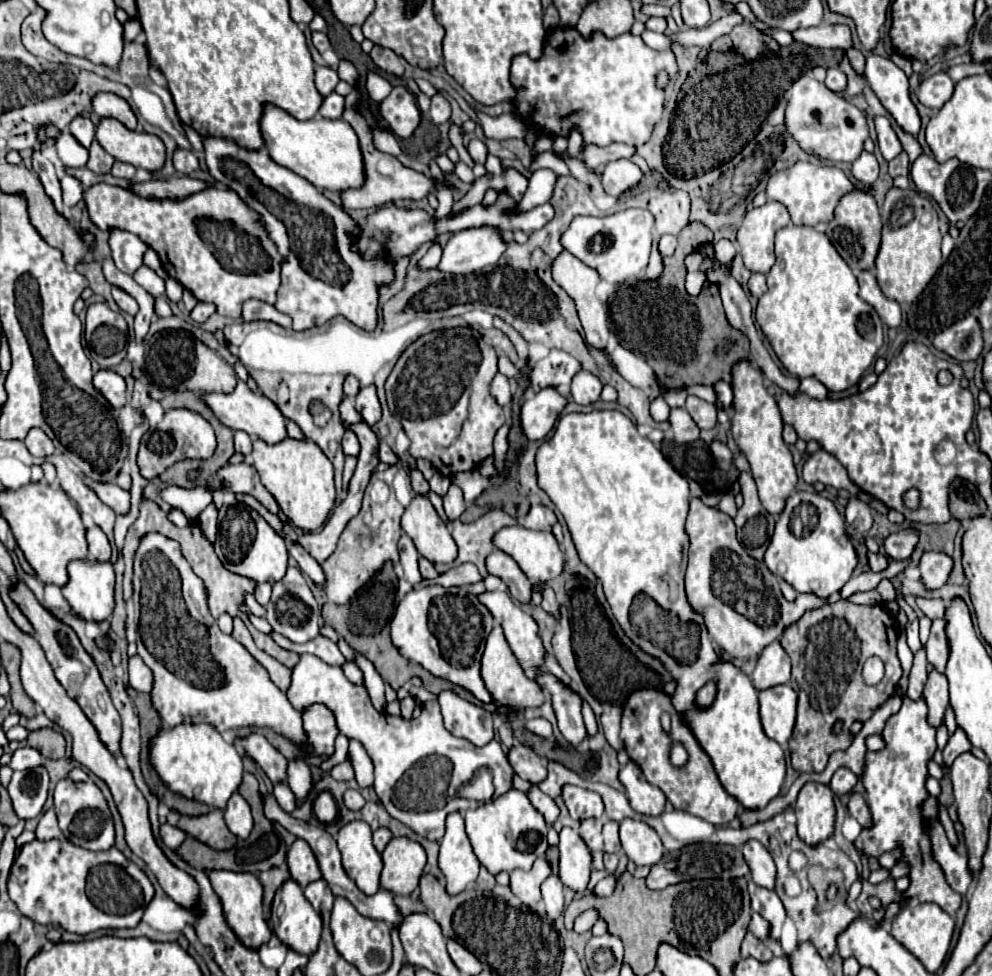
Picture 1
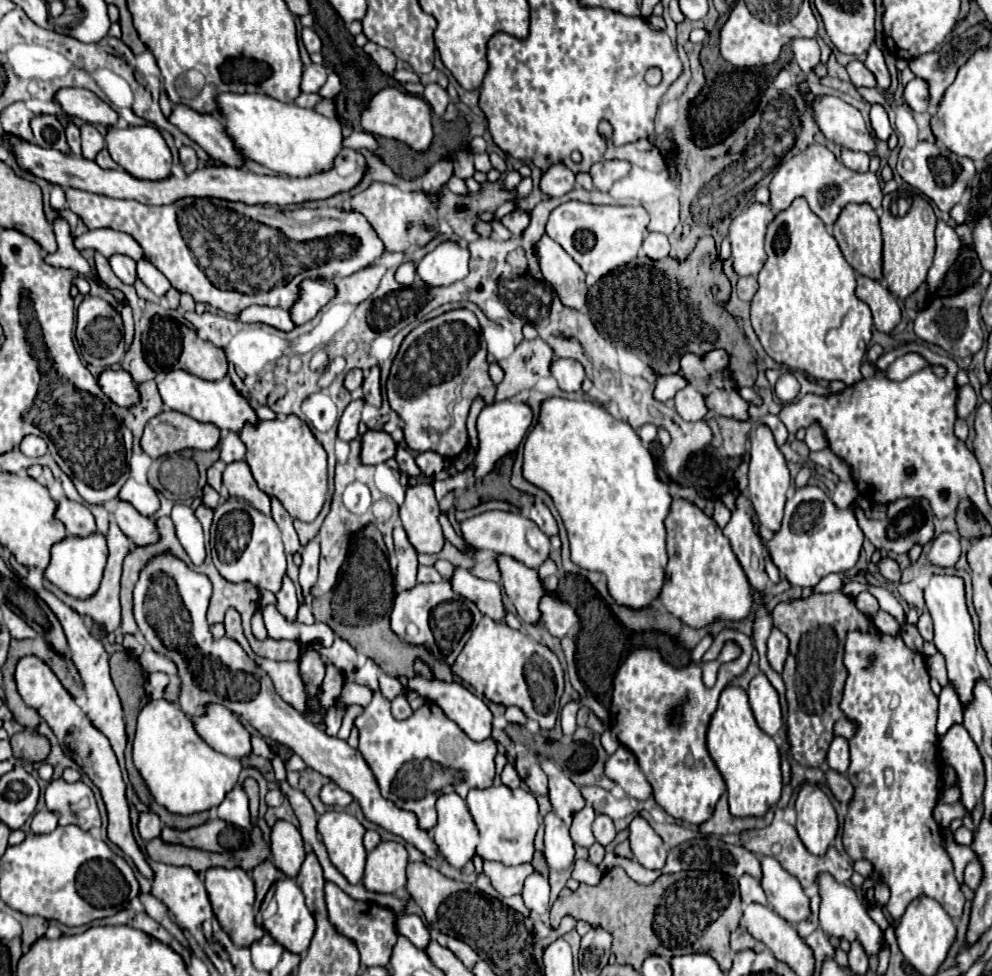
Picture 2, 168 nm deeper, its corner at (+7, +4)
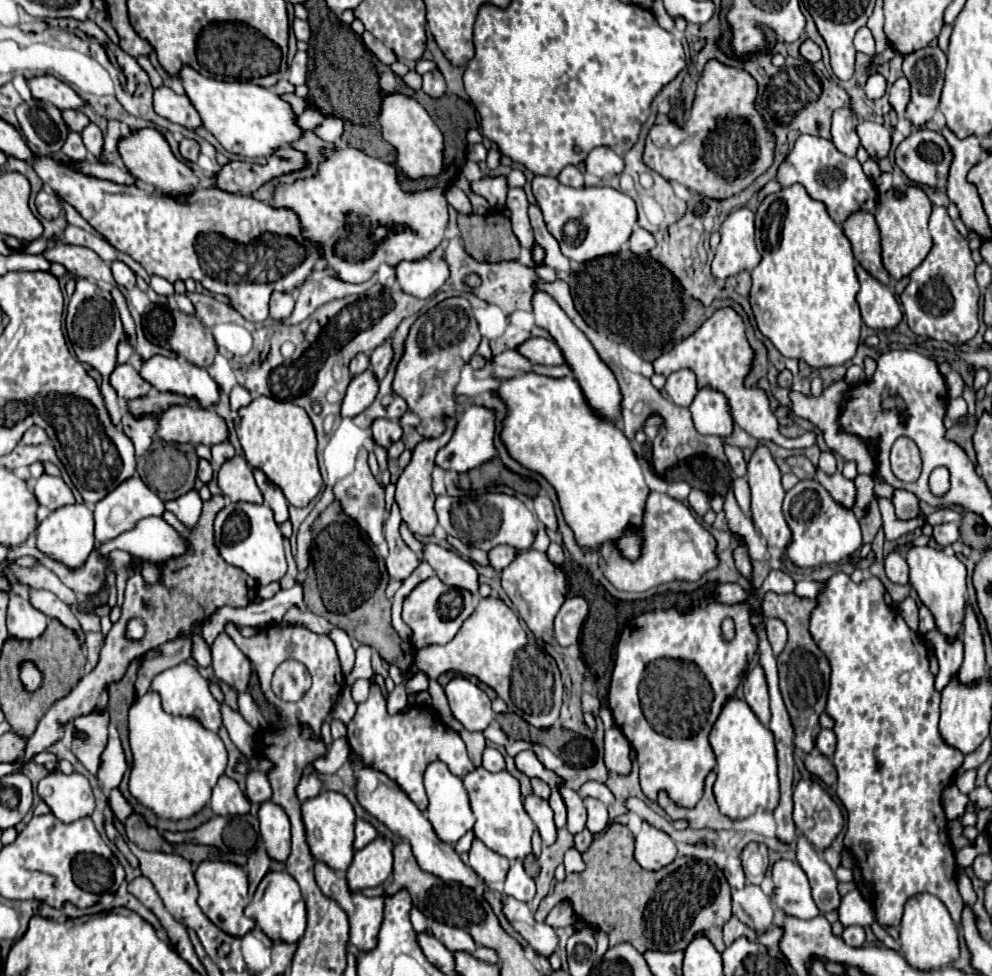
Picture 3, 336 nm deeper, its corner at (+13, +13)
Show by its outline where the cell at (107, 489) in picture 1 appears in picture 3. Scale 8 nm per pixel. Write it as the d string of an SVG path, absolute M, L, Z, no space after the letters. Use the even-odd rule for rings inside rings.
M146 516L146 520L138 520L130 532L122 532L122 536L106 542L104 552L126 550L136 558L160 564L172 556L184 554L184 544L186 542L176 534L176 530L162 518Z

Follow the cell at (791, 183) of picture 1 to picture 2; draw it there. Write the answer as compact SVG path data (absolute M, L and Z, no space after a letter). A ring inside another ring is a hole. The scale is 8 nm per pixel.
M810 145L796 157L784 161L770 183L770 207L774 211L784 211L796 197L804 197L810 209L826 223L828 231L848 203L868 203L872 209L878 209L882 203L880 181L874 173L856 173L846 169L826 145Z

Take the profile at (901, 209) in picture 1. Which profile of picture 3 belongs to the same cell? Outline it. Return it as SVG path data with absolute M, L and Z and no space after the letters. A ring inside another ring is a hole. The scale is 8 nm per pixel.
M904 186L904 188L890 188L888 192L878 196L876 204L876 222L880 228L882 238L882 264L894 280L908 276L914 268L922 264L926 254L932 248L932 238L928 230L932 204L922 188L918 186Z

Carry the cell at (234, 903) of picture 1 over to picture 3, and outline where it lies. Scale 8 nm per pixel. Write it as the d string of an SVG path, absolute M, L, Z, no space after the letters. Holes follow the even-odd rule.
M206 860L198 866L194 876L196 876L196 884L200 888L198 906L218 928L222 928L226 934L238 936L238 938L242 938L244 934L248 934L254 928L254 920L244 916L244 908L248 906L250 898L248 898L248 878L240 866L230 864L230 862L220 862L220 860Z

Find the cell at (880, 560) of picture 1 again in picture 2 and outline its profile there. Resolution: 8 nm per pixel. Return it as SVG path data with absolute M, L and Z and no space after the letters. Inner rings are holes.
M884 557L880 563L878 563L878 571L882 573L882 577L886 577L888 581L894 581L894 583L900 583L900 577L902 577L902 571L900 571L900 565L890 559L890 557Z

